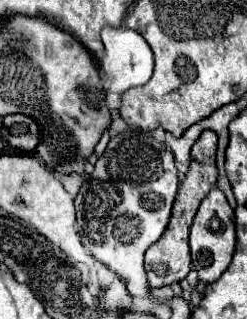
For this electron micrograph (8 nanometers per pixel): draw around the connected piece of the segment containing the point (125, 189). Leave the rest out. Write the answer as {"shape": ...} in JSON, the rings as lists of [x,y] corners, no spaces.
{"shape":[[[127,129],[125,133],[119,133],[111,139],[107,151],[97,159],[93,173],[85,179],[79,195],[75,197],[77,229],[81,233],[81,241],[85,249],[89,249],[89,253],[97,261],[105,263],[113,273],[117,273],[127,283],[131,295],[145,297],[149,293],[149,285],[143,269],[143,255],[167,229],[177,187],[179,187],[179,179],[177,179],[175,159],[173,153],[165,147],[165,143],[153,139],[149,131]]]}

